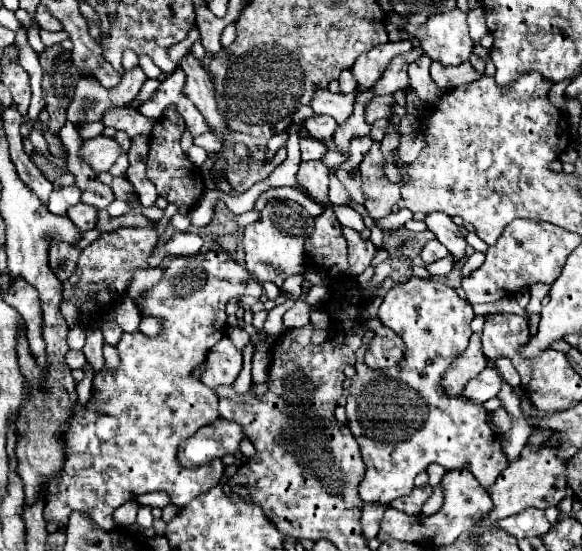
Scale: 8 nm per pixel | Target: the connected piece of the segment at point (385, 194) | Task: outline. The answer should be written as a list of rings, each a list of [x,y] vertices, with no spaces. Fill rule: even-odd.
[[[374,142],[372,148],[366,152],[366,158],[360,162],[360,172],[364,180],[364,196],[366,196],[366,210],[368,214],[378,220],[388,216],[388,210],[400,200],[400,192],[406,186],[406,170],[410,164],[398,166],[400,168],[400,182],[392,182],[384,172],[384,154],[380,150],[380,144]]]

